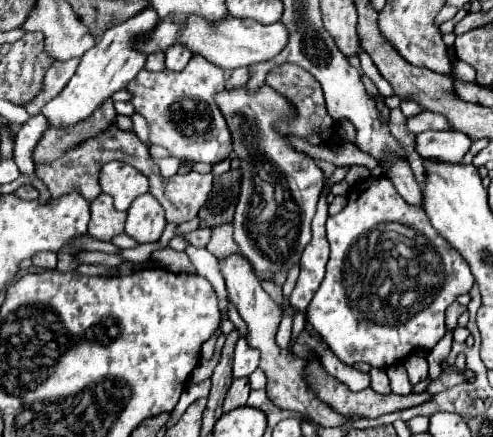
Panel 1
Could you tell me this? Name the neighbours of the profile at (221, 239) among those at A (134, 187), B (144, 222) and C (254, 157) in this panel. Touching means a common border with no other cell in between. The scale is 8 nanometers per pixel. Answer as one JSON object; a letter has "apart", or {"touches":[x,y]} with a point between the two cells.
{"A":"apart","B":"apart","C":{"touches":[233,238]}}

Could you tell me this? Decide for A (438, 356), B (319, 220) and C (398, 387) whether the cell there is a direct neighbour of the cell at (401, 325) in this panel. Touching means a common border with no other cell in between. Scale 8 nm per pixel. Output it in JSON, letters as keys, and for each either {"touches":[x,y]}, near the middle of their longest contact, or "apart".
{"A":{"touches":[439,340]},"B":{"touches":[325,268]},"C":{"touches":[394,364]}}

